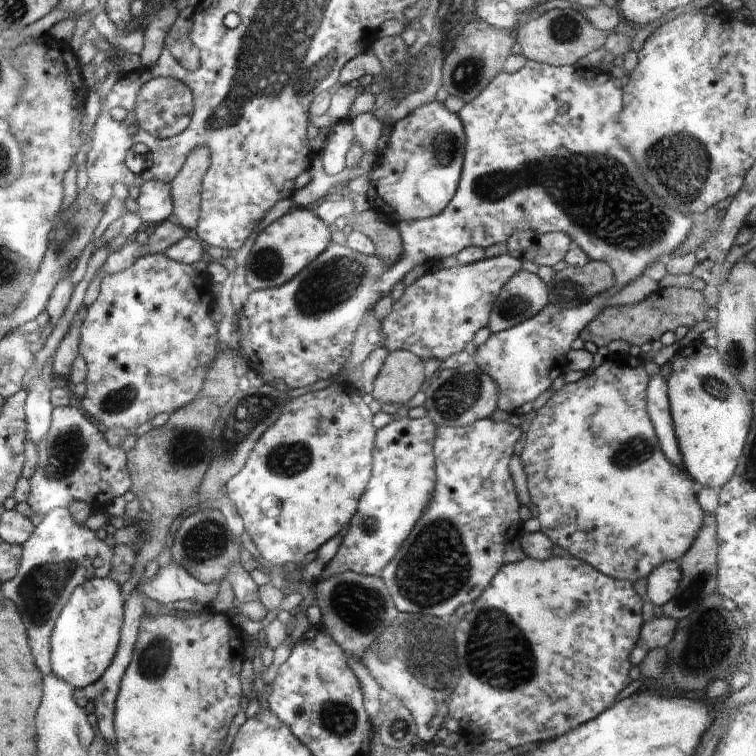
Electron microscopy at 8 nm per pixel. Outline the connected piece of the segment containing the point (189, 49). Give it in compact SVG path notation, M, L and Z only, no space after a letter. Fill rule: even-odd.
M186 5L185 9L179 12L165 38L165 46L169 48L172 56L188 70L200 68L200 60L202 60L196 46L192 46L188 38L188 32L192 26L192 14L194 14L194 8Z

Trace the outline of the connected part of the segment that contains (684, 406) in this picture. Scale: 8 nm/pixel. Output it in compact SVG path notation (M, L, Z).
M699 339L694 346L680 348L673 356L672 373L667 378L667 395L684 466L700 486L712 487L719 491L735 476L735 470L742 459L750 432L748 428L754 423L754 401L742 387L738 370L724 363L715 348L704 346L704 342L700 342L702 341Z

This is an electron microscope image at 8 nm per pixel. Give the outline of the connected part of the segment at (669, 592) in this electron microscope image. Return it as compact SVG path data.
M666 561L648 576L647 594L652 604L663 606L675 596L682 580L682 567L676 561Z

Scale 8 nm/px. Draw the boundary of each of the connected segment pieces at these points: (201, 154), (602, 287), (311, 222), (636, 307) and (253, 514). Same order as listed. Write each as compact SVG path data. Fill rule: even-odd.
M208 147L194 150L175 180L169 182L174 216L190 234L198 228L202 216L203 178L211 166L210 155Z
M588 261L583 267L567 266L547 282L549 303L561 309L584 305L614 285L613 270L604 261Z
M293 208L257 234L245 262L248 286L252 291L261 291L290 281L329 248L330 236L330 228L309 209Z
M676 287L662 288L638 304L606 307L596 320L582 330L580 338L586 342L594 342L596 346L607 346L611 340L626 340L628 344L642 346L646 342L654 342L668 330L674 332L678 326L692 329L692 326L705 320L709 308L702 291Z
M330 382L326 388L294 397L283 406L276 422L256 441L242 470L225 486L244 520L246 532L258 548L258 556L279 567L300 564L308 552L318 550L348 526L358 499L370 482L372 452L378 432L376 410L364 402L364 394L357 394L351 383Z

